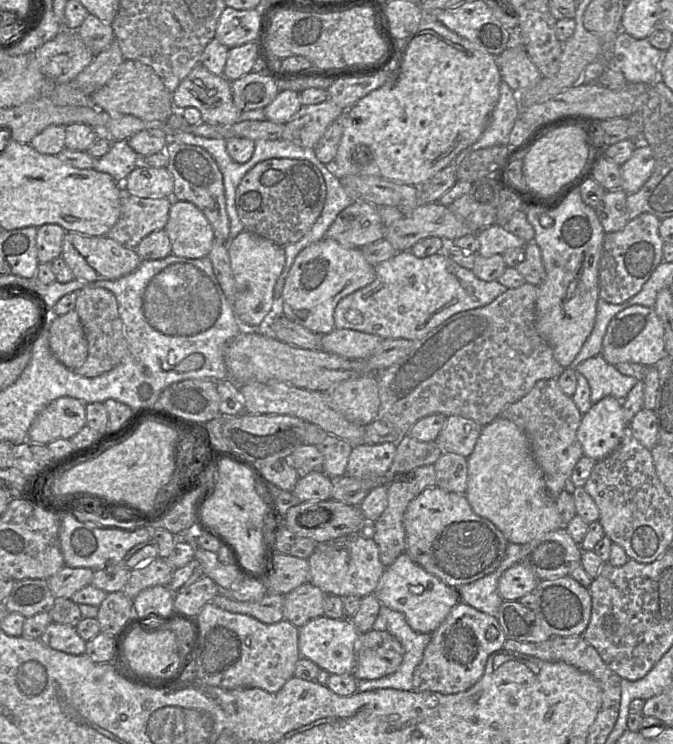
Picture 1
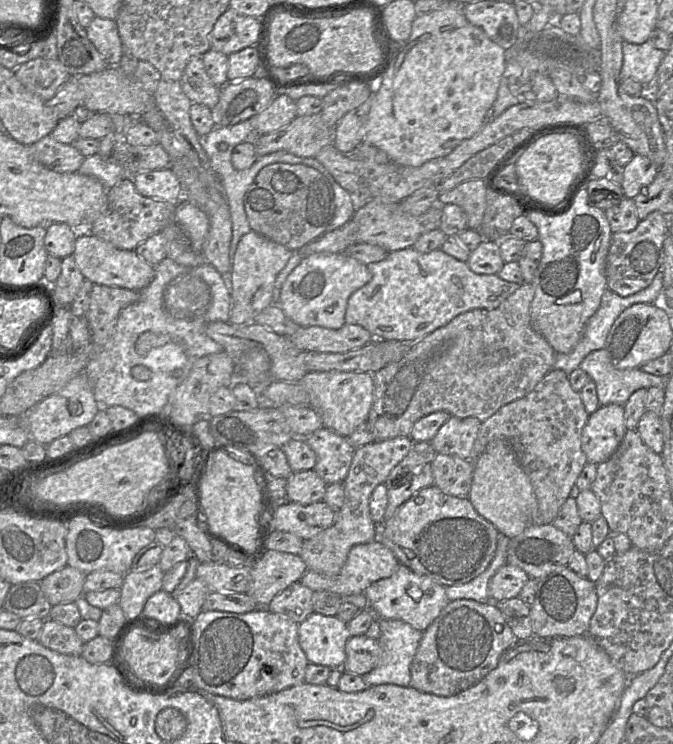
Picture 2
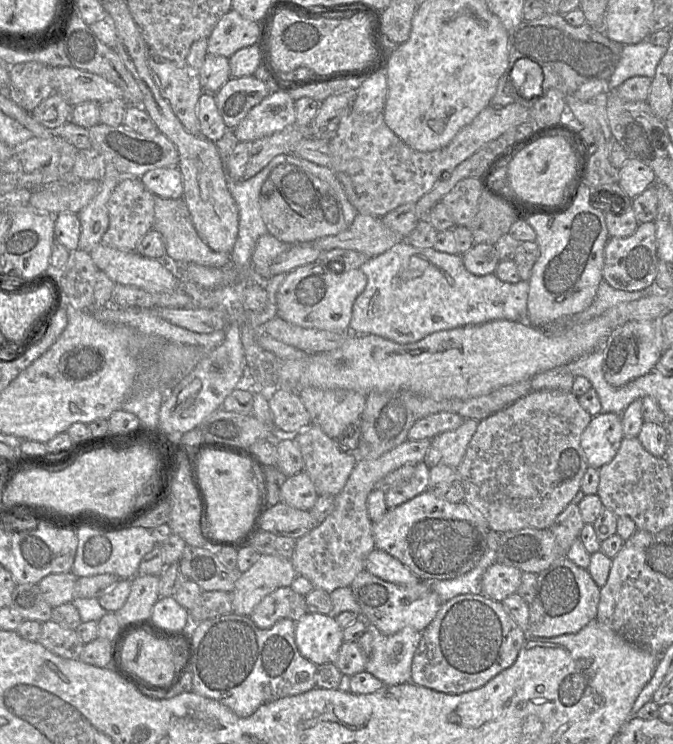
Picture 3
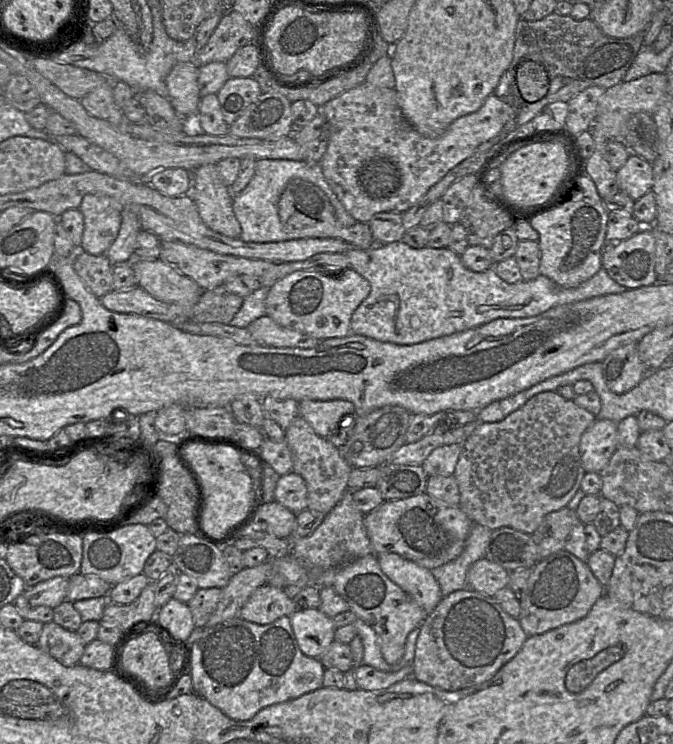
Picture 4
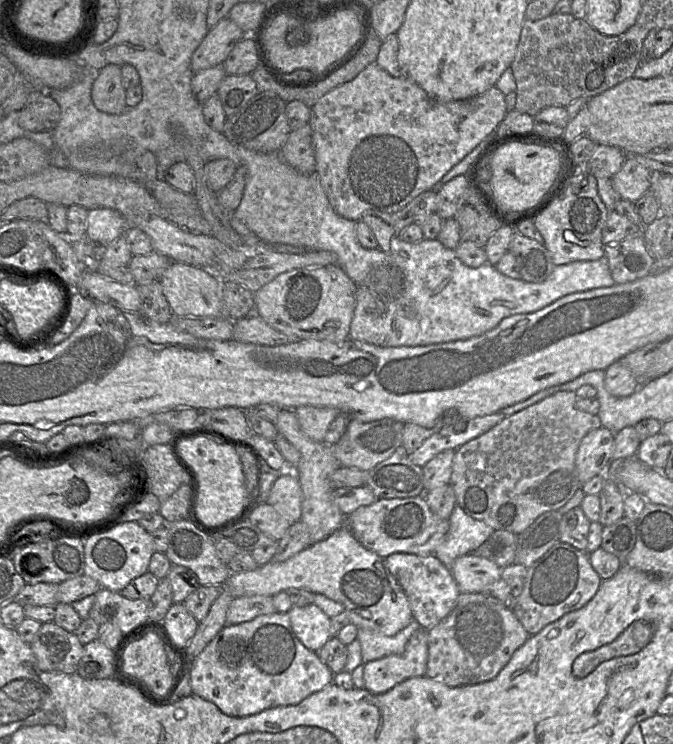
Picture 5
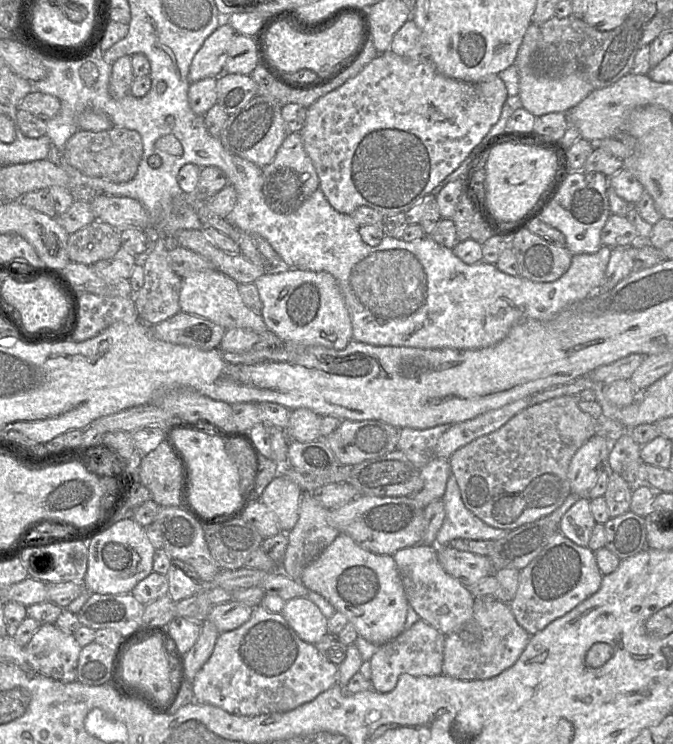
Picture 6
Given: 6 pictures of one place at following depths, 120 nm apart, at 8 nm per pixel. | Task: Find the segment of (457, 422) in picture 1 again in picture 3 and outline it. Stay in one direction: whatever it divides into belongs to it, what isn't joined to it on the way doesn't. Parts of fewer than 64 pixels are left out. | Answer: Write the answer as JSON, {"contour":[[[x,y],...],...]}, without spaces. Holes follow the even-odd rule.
{"contour":[[[466,419],[456,430],[445,431],[431,439],[424,459],[427,466],[432,468],[437,465],[446,465],[458,468],[479,422],[474,419]]]}

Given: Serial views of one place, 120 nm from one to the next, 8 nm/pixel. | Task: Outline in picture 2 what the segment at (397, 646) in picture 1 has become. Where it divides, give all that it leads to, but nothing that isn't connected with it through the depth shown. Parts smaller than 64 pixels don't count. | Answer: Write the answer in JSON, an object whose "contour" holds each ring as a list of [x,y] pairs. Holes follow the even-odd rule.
{"contour":[[[366,635],[350,636],[345,652],[346,660],[340,669],[360,676],[377,667],[383,655],[379,640]]]}

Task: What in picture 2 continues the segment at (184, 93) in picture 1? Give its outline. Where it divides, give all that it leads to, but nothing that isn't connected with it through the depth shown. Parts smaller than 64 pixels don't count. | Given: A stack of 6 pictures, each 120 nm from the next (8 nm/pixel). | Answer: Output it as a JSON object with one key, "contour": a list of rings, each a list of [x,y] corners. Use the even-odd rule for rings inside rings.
{"contour":[[[202,56],[192,57],[180,78],[183,92],[192,103],[213,109],[219,101],[220,88],[207,75]]]}

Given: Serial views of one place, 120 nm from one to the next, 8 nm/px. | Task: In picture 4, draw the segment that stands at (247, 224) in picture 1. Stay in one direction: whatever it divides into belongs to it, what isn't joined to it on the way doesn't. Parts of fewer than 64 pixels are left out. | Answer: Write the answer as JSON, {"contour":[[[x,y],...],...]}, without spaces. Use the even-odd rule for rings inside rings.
{"contour":[[[292,178],[286,184],[278,202],[278,214],[285,230],[292,239],[333,238],[341,239],[352,247],[367,250],[375,241],[368,223],[356,222],[350,227],[342,225],[335,216],[335,209],[325,192],[310,181]]]}

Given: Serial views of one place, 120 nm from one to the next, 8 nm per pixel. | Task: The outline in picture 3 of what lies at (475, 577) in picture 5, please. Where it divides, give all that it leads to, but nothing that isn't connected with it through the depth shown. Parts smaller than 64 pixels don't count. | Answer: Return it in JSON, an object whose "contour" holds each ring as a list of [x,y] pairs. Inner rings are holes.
{"contour":[[[495,562],[483,575],[482,594],[492,600],[502,602],[509,595],[517,592],[522,573],[516,567]]]}

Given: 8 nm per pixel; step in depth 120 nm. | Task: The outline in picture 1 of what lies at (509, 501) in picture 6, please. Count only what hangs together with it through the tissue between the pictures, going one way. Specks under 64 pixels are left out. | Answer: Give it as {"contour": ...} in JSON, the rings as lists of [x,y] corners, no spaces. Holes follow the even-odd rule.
{"contour":[[[557,379],[540,380],[527,395],[504,408],[499,416],[514,422],[527,434],[534,458],[543,472],[546,488],[556,499],[564,490],[576,463],[583,456],[581,444],[577,439],[577,430],[583,414],[572,397],[561,390]]]}

